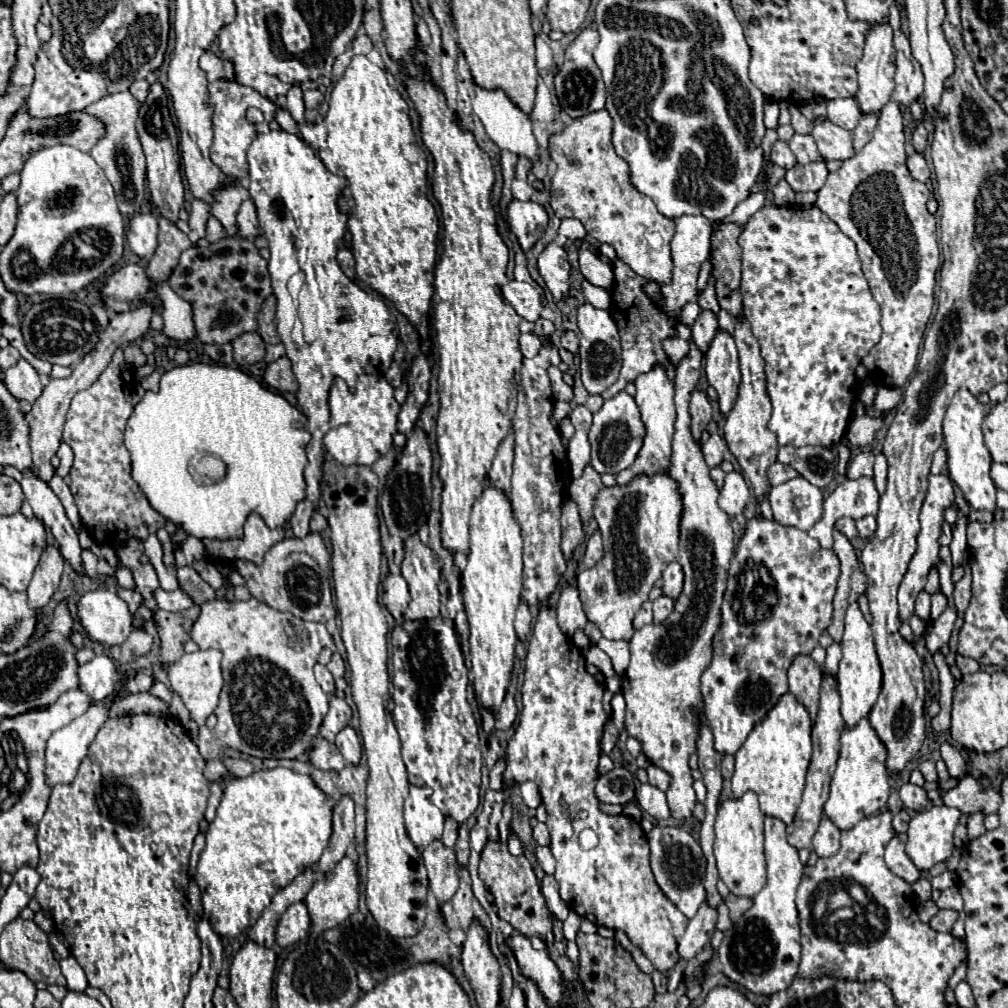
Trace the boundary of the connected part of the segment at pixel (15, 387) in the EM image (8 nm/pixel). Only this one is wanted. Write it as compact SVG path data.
M20 358L12 368L8 368L4 372L4 384L8 388L8 392L18 398L18 400L26 400L26 402L34 402L42 390L44 384L38 376L38 372L24 360Z

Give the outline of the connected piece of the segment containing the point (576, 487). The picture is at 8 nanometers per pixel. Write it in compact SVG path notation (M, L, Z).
M588 464L588 468L584 468L582 476L576 478L572 484L570 484L570 496L572 500L578 504L580 508L580 516L584 522L590 520L592 516L592 506L594 506L594 498L596 494L600 492L600 488L604 488L602 480L600 480L600 474Z

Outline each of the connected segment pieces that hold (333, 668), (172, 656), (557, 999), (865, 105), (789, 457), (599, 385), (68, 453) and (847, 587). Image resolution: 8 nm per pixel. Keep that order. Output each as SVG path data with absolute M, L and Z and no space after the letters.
M334 652L334 654L332 654L332 660L328 662L328 670L332 672L332 676L334 676L334 678L344 676L346 666L344 666L344 660L342 660L342 656L340 656L338 652Z
M192 606L176 614L164 612L164 610L156 612L154 622L160 634L160 642L162 642L162 648L160 648L162 664L172 664L184 654L184 642L190 640L190 630L198 614L200 614L198 606Z
M512 936L510 946L516 954L518 966L524 976L532 978L550 1006L562 1006L562 996L568 994L558 966L550 960L548 952L534 950L526 936Z
M872 24L870 32L866 36L866 46L860 62L856 64L858 70L858 94L856 100L860 104L862 112L880 112L882 106L890 100L894 92L894 74L896 74L896 50L892 44L892 26L890 24Z
M782 446L778 450L778 462L794 466L810 484L818 488L830 486L836 470L836 456L830 448L820 446Z
M582 304L578 308L578 330L580 330L580 364L582 364L582 382L590 394L602 394L612 386L622 368L620 358L620 336L616 322L610 310L594 308L592 304Z
M62 440L60 442L60 448L58 448L58 452L56 452L56 456L60 458L60 468L58 468L58 474L60 476L66 476L68 472L70 472L70 468L72 468L72 448Z
M834 528L832 552L840 560L840 576L838 576L838 586L834 596L834 614L832 614L832 624L828 626L828 634L832 636L834 642L840 642L844 632L844 612L852 602L858 600L862 592L866 592L866 576L860 568L860 562L856 558L856 552L850 540L836 528Z

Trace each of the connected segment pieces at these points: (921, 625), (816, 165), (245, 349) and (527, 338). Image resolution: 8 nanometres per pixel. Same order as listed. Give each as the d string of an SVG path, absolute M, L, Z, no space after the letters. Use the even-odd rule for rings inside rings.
M912 615L909 621L910 627L914 633L914 641L913 644L917 644L926 632L925 623L920 620L916 615Z
M812 162L812 164L804 164L804 166L796 166L786 170L786 180L788 184L796 190L796 192L818 192L824 182L826 182L828 170L824 162Z
M248 332L248 334L242 334L240 338L236 338L232 342L234 346L234 362L240 366L240 368L248 368L256 362L260 362L266 354L264 350L264 340L256 334L256 332Z
M522 334L520 336L520 352L524 358L534 358L542 346L542 340L536 334Z

